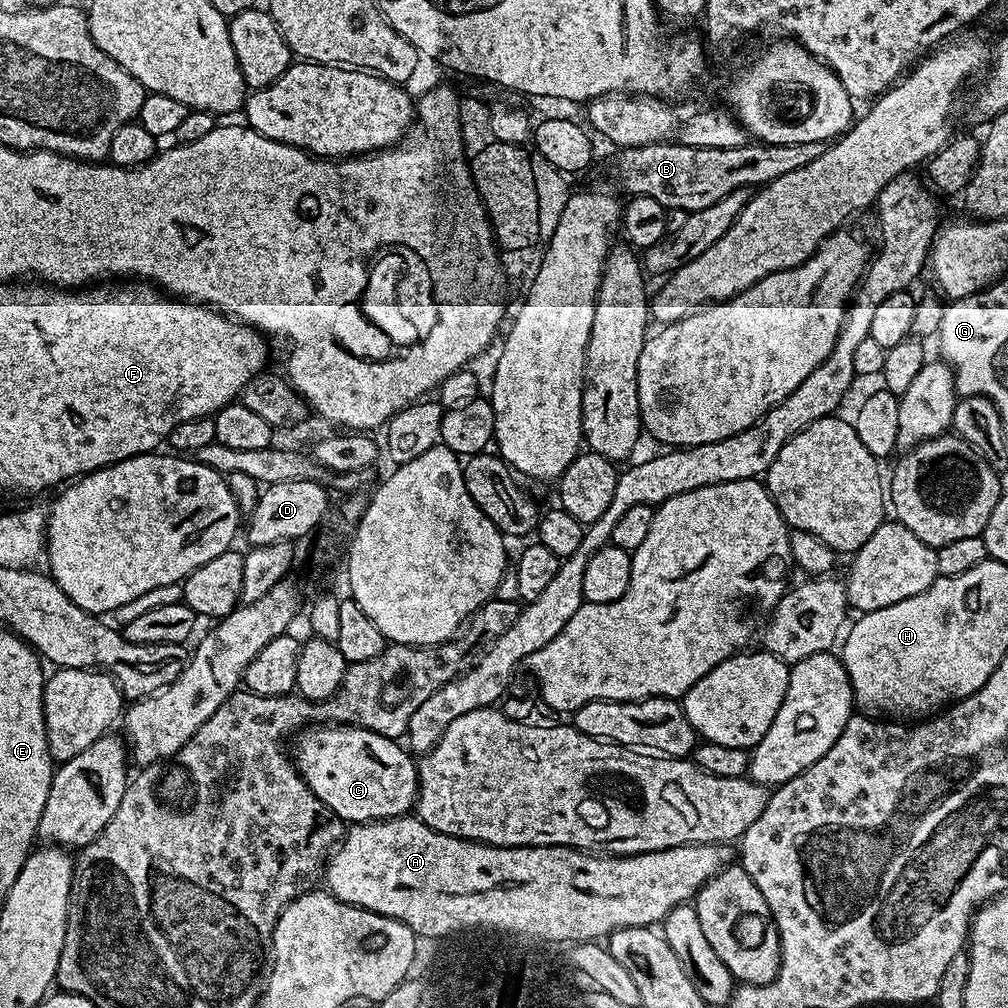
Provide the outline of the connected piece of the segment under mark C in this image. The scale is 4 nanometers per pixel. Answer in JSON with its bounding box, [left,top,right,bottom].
[294,724,417,825]

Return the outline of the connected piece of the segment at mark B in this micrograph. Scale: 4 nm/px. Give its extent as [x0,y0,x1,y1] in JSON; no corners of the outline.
[616,142,825,213]

